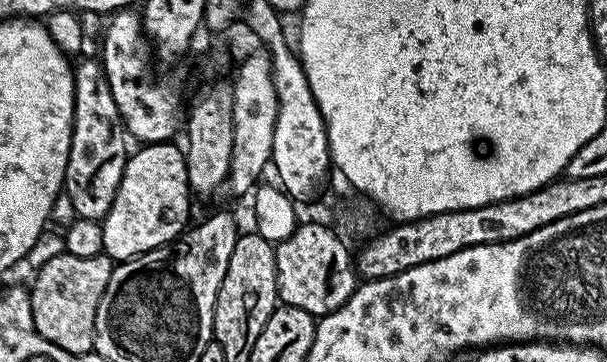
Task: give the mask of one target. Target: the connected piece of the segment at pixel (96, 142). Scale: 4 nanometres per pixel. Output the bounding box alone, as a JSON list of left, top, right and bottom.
[64,58,127,220]

